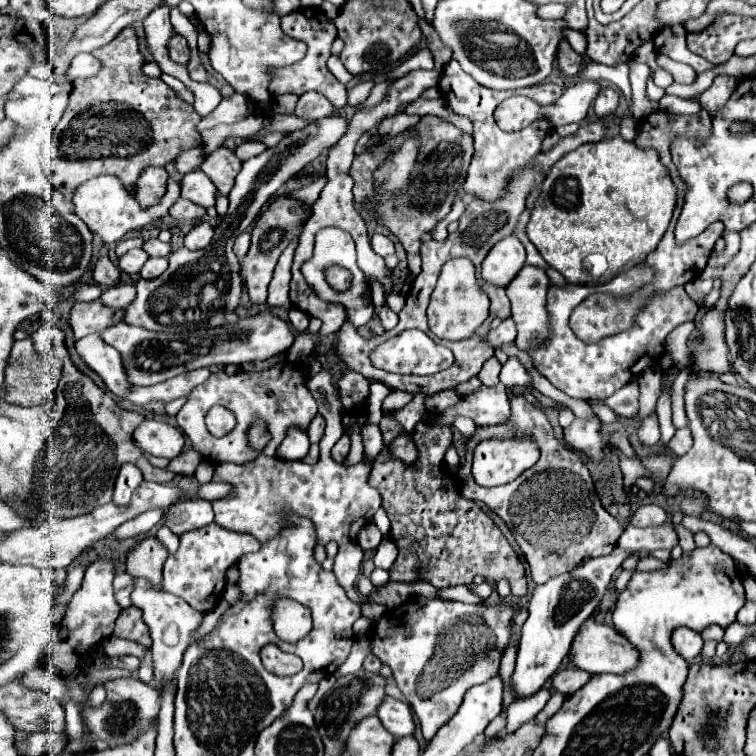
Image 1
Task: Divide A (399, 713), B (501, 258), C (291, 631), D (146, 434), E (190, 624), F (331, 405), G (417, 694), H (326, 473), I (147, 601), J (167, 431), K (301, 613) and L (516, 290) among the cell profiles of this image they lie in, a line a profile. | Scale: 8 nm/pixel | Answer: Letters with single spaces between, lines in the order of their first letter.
A
B
C K
D J
E I
F H
G
L

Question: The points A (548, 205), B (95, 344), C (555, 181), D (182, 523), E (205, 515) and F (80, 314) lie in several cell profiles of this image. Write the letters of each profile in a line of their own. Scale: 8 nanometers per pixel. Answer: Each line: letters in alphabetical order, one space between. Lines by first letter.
A C
B
D E
F

